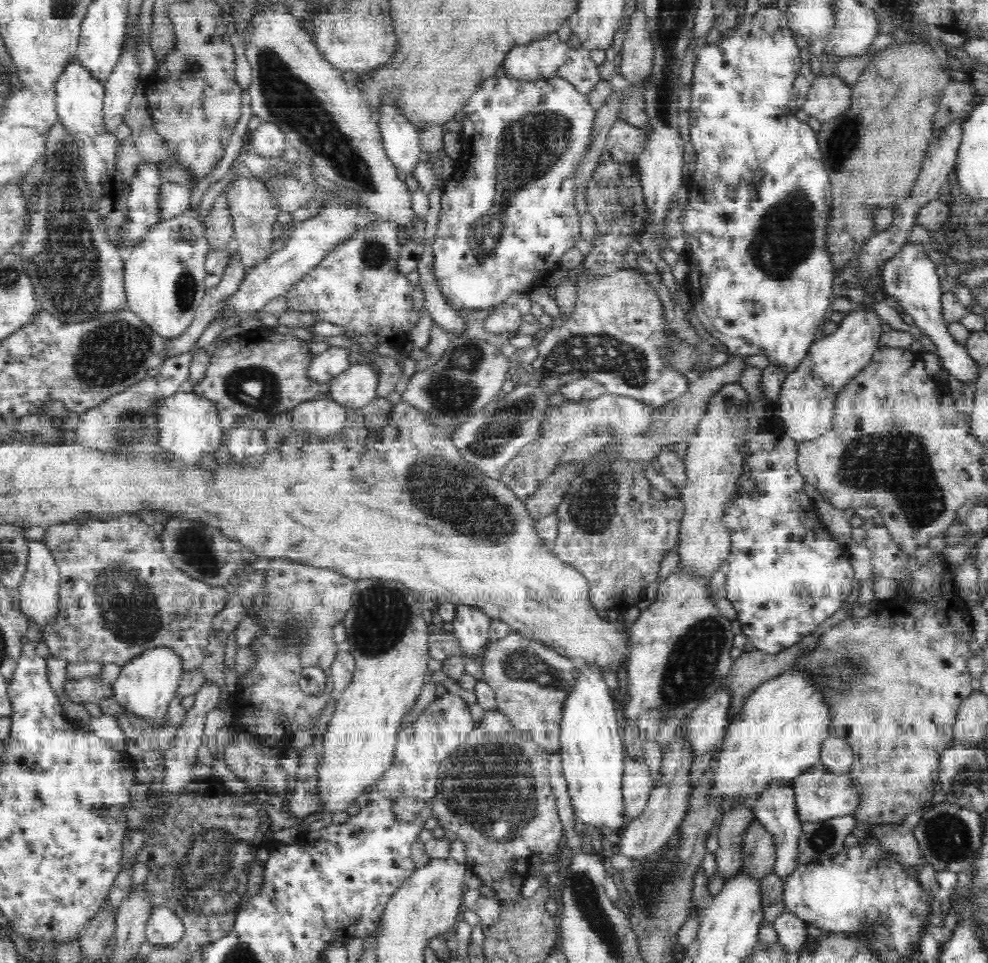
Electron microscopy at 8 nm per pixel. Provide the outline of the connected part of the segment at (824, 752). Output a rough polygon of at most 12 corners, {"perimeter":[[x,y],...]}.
{"perimeter":[[830,734],[818,766],[850,773],[854,755],[846,739]]}

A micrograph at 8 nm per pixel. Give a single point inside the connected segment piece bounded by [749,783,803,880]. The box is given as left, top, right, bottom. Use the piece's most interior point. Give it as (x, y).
(775, 808)

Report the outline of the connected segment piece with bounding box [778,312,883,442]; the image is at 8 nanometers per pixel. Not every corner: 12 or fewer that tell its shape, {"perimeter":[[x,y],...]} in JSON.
{"perimeter":[[848,314],[779,389],[791,442],[830,432],[835,397],[879,349],[882,320]]}

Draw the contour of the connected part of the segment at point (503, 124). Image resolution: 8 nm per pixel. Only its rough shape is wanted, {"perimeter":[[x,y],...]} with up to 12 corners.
{"perimeter":[[557,77],[483,82],[443,187],[458,308],[533,292],[581,239],[596,109]]}

